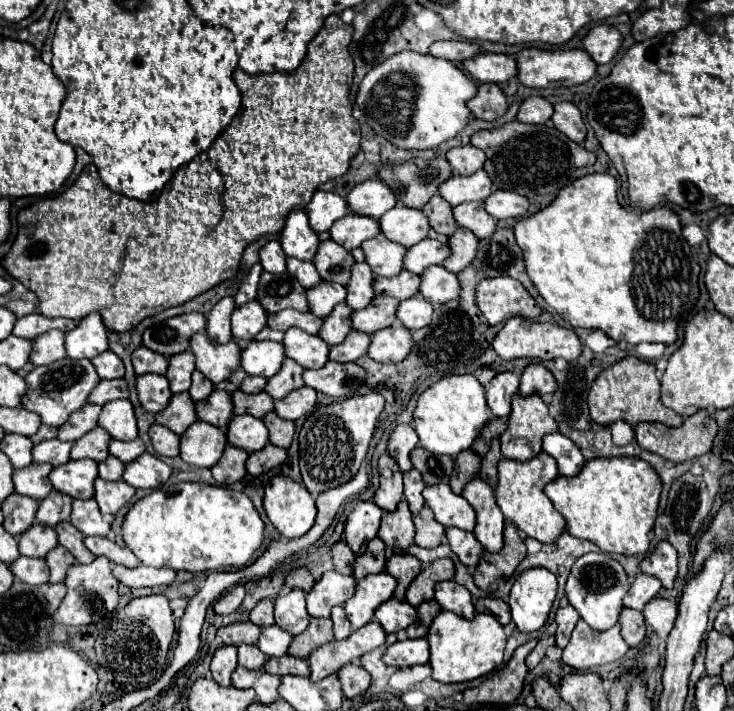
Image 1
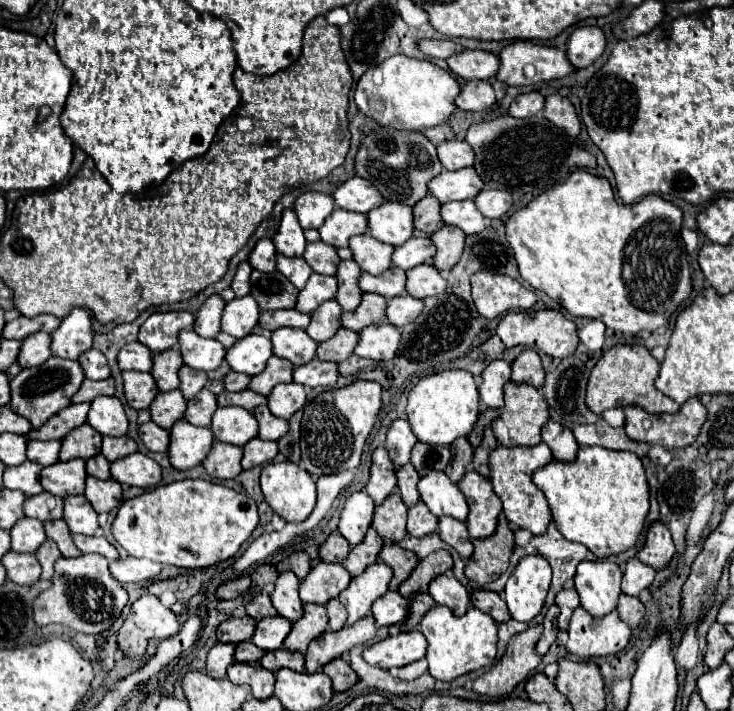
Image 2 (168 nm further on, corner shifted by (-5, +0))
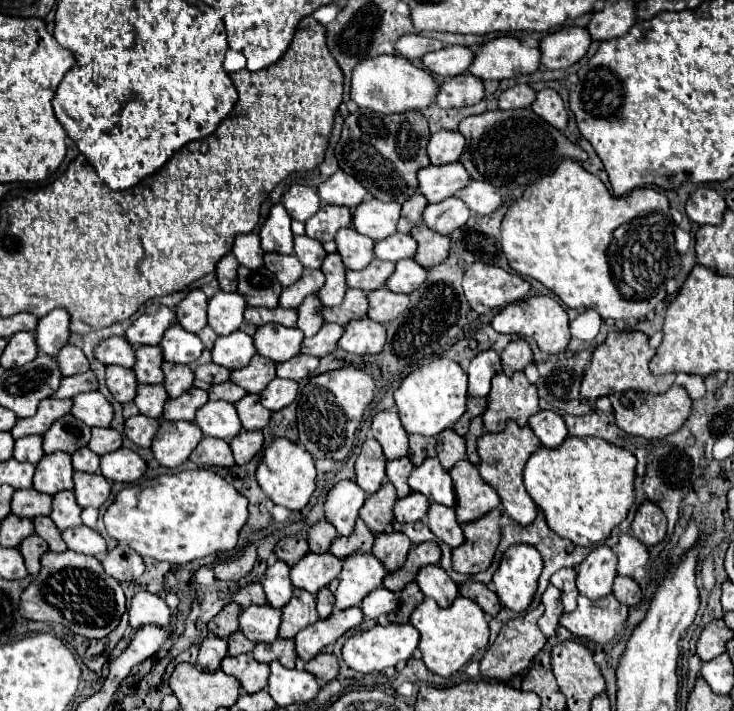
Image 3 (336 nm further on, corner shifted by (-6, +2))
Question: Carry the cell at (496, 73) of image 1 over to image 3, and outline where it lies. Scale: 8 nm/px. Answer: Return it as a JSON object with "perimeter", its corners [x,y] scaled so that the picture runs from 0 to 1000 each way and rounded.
{"perimeter":[[[605,65],[602,70],[583,73],[575,79],[578,98],[599,107],[624,107],[635,101],[646,73],[632,65]]]}

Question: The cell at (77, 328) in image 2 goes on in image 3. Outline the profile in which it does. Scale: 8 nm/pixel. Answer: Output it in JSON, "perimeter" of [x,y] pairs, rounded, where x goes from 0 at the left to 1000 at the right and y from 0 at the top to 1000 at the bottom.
{"perimeter":[[[82,433],[57,444],[46,464],[52,492],[57,492],[65,501],[79,498],[82,487],[87,487],[95,473],[93,456],[95,456],[95,444],[90,442],[90,436],[82,436]]]}

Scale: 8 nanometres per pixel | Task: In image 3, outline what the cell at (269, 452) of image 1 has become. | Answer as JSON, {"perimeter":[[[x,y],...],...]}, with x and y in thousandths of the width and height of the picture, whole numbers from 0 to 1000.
{"perimeter":[[[330,605],[324,613],[319,613],[313,619],[313,630],[319,636],[319,647],[324,655],[332,655],[343,647],[343,641],[360,627],[360,616],[357,616],[357,608],[354,605],[346,605],[346,608],[335,608]]]}

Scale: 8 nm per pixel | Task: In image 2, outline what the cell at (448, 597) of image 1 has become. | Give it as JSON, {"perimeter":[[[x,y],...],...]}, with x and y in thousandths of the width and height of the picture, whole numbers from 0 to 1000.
{"perimeter":[[[598,810],[590,816],[590,821],[584,821],[584,835],[595,850],[614,855],[623,866],[631,866],[642,850],[636,827],[617,810]]]}

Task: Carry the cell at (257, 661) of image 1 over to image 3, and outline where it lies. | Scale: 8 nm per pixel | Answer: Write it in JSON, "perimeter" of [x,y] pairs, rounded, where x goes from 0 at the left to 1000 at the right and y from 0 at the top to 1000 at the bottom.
{"perimeter":[[[322,886],[319,892],[313,892],[311,897],[311,923],[324,923],[324,920],[338,920],[343,917],[349,906],[341,903],[327,886]]]}

